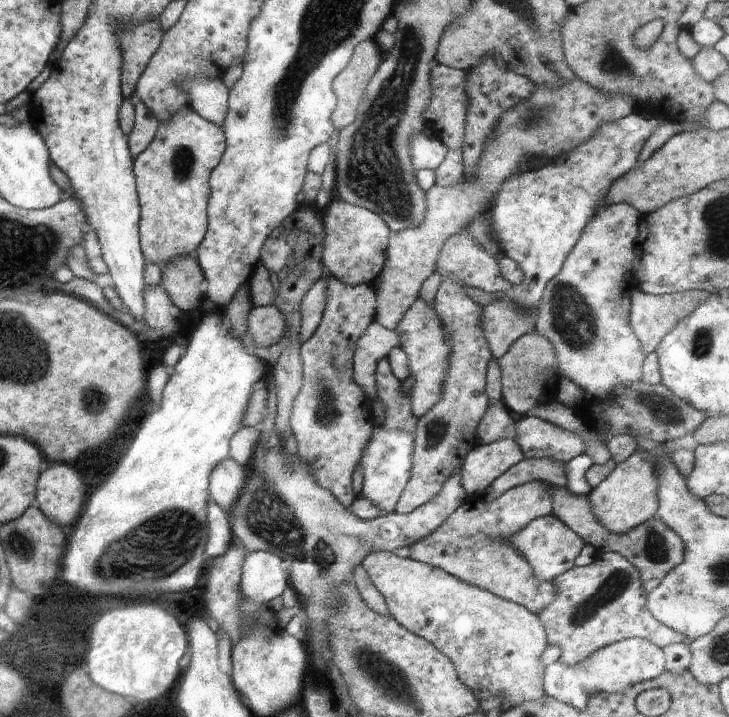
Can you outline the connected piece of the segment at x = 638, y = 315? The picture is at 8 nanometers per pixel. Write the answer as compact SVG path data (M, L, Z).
M639 288L631 289L631 307L630 307L630 326L634 336L640 342L640 348L644 354L648 355L655 352L656 347L668 332L672 332L676 325L686 318L690 318L693 310L696 310L700 304L706 302L712 293L704 290L688 290L681 293L672 293L664 296L646 294Z

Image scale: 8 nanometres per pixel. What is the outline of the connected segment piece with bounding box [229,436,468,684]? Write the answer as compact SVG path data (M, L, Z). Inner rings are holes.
M278 439L278 444L274 448L269 448L268 452L262 442L260 449L254 454L251 462L244 467L246 470L246 477L240 498L236 500L236 504L232 506L232 512L229 515L229 524L232 526L233 536L240 540L240 544L248 550L248 552L264 551L276 554L276 556L287 560L289 568L290 586L297 594L297 600L302 606L302 613L304 621L308 624L308 636L310 636L310 664L314 666L314 670L320 672L322 678L327 680L336 680L336 684L340 684L340 680L336 679L334 672L330 669L332 664L332 648L328 644L328 640L332 640L330 636L330 618L332 618L332 608L342 606L342 598L340 598L340 588L342 584L352 581L354 568L358 566L370 555L373 551L392 551L402 546L412 546L420 540L424 540L426 536L430 536L444 520L448 520L449 516L464 502L468 497L467 492L462 488L462 481L460 474L450 476L442 490L438 492L438 496L434 500L430 500L428 504L419 506L415 511L408 514L398 514L396 511L389 513L386 516L379 516L375 519L362 519L358 518L356 514L344 508L335 498L331 492L326 488L320 488L316 484L312 470L308 466L308 462L300 460L298 454L295 453L295 440L289 441L289 447L293 450L288 454L286 452L286 442ZM288 456L294 458L292 460L292 470L288 470Z

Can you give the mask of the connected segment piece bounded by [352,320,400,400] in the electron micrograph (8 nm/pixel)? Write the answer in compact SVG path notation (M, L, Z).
M375 320L364 330L356 343L353 354L352 378L368 400L376 400L376 369L378 362L388 356L392 348L400 349L400 338L394 330L388 330Z

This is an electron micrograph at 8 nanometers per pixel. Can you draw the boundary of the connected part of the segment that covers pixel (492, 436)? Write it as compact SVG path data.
M490 404L476 428L476 440L479 446L492 444L496 440L516 439L515 422L504 404Z

